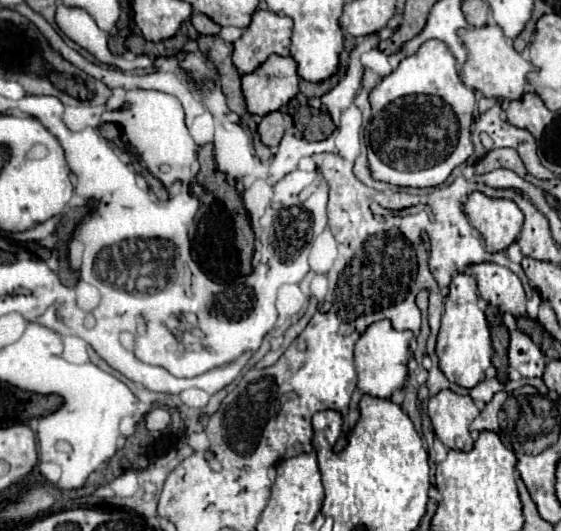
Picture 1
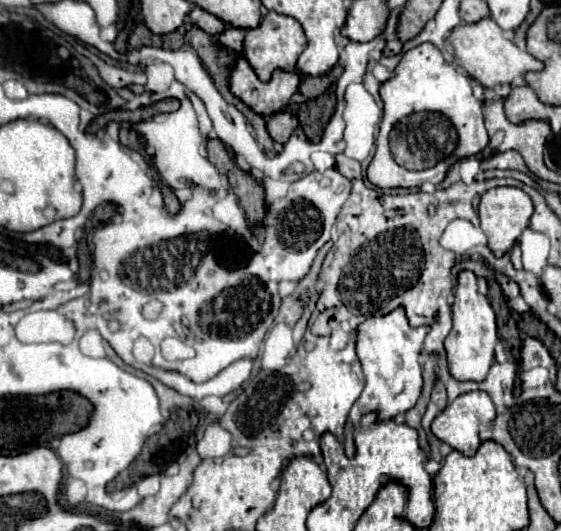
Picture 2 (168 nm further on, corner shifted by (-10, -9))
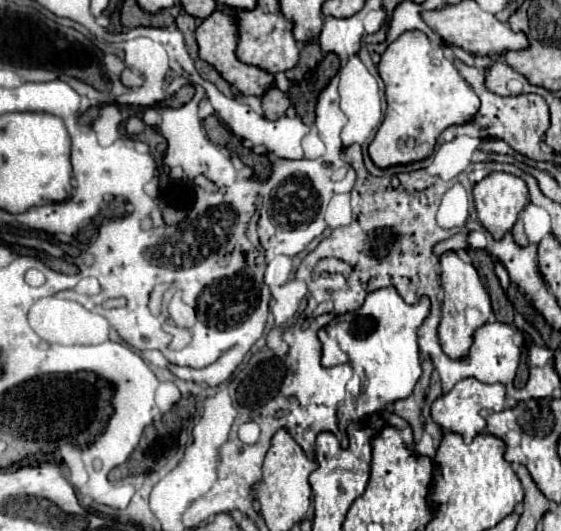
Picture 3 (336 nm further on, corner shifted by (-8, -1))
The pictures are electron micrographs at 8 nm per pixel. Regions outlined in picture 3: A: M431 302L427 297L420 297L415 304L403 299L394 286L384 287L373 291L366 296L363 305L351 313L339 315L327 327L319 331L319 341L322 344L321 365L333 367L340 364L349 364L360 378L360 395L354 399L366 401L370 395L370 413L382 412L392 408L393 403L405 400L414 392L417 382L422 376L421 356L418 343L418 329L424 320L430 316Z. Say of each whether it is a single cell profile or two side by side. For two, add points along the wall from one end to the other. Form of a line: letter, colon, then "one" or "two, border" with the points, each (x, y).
A: one

